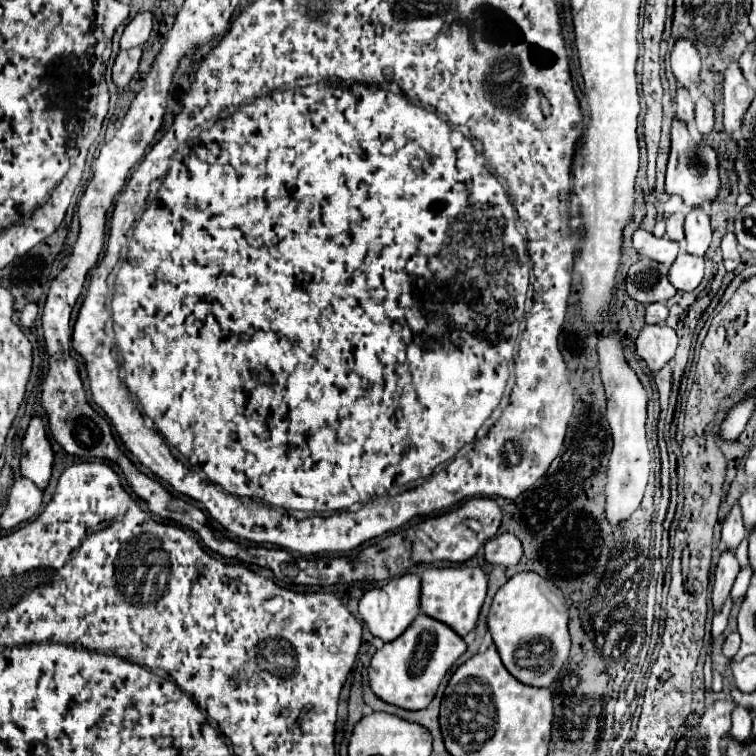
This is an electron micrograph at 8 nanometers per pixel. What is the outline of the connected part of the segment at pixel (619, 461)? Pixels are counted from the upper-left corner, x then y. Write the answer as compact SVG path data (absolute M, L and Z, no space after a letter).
M619 334L605 336L603 340L599 340L597 352L599 352L599 364L601 364L601 378L603 378L605 394L607 394L607 422L609 422L611 438L613 438L613 450L609 456L607 484L605 484L605 496L607 496L605 516L611 526L617 526L629 520L629 516L641 504L641 498L651 474L651 456L649 456L647 436L645 436L647 392L625 360Z

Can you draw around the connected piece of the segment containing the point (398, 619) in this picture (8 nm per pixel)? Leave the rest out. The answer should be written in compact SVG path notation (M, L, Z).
M403 574L387 582L383 588L373 588L365 592L365 596L359 602L359 614L375 638L381 638L383 642L391 642L403 630L407 630L407 626L419 614L419 590L421 590L419 586L421 586L419 576Z

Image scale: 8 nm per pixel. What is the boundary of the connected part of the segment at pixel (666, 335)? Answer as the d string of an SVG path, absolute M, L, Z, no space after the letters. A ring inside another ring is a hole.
M665 324L643 326L635 340L637 356L647 364L651 372L661 370L675 354L677 348L677 334L673 328Z

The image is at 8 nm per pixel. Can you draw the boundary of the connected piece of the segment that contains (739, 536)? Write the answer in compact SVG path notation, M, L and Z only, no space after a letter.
M735 502L731 512L723 520L723 538L721 540L725 546L733 546L733 550L735 550L743 538L747 538L747 530L743 524L741 506L739 506L739 502Z

